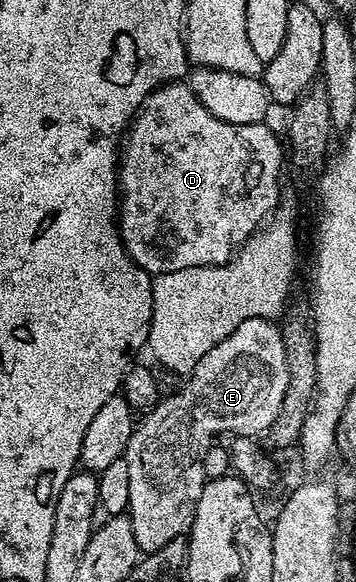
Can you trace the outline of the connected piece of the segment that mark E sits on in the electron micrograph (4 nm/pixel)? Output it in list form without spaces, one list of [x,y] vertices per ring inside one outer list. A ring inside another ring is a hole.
[[[267,318],[242,320],[242,324],[238,324],[238,328],[234,328],[234,332],[230,332],[230,336],[226,336],[218,344],[214,344],[214,348],[210,348],[210,352],[206,352],[202,357],[195,359],[191,374],[187,375],[181,382],[184,383],[177,388],[176,394],[165,393],[160,401],[141,417],[144,419],[141,422],[139,419],[133,425],[132,435],[128,441],[128,446],[124,450],[123,457],[126,460],[126,468],[130,468],[130,500],[128,501],[126,516],[134,528],[134,540],[140,546],[141,551],[144,552],[155,552],[162,549],[166,544],[176,542],[179,539],[179,534],[181,533],[181,537],[189,529],[192,512],[196,509],[196,501],[200,494],[196,490],[196,470],[180,470],[180,450],[188,450],[188,446],[192,446],[192,442],[188,442],[188,434],[192,434],[192,438],[196,438],[196,430],[200,430],[200,434],[208,434],[215,439],[220,431],[233,430],[236,434],[260,436],[268,431],[270,424],[274,424],[274,419],[282,408],[282,399],[286,396],[286,384],[288,383],[286,348],[282,344],[282,332],[279,325]]]

